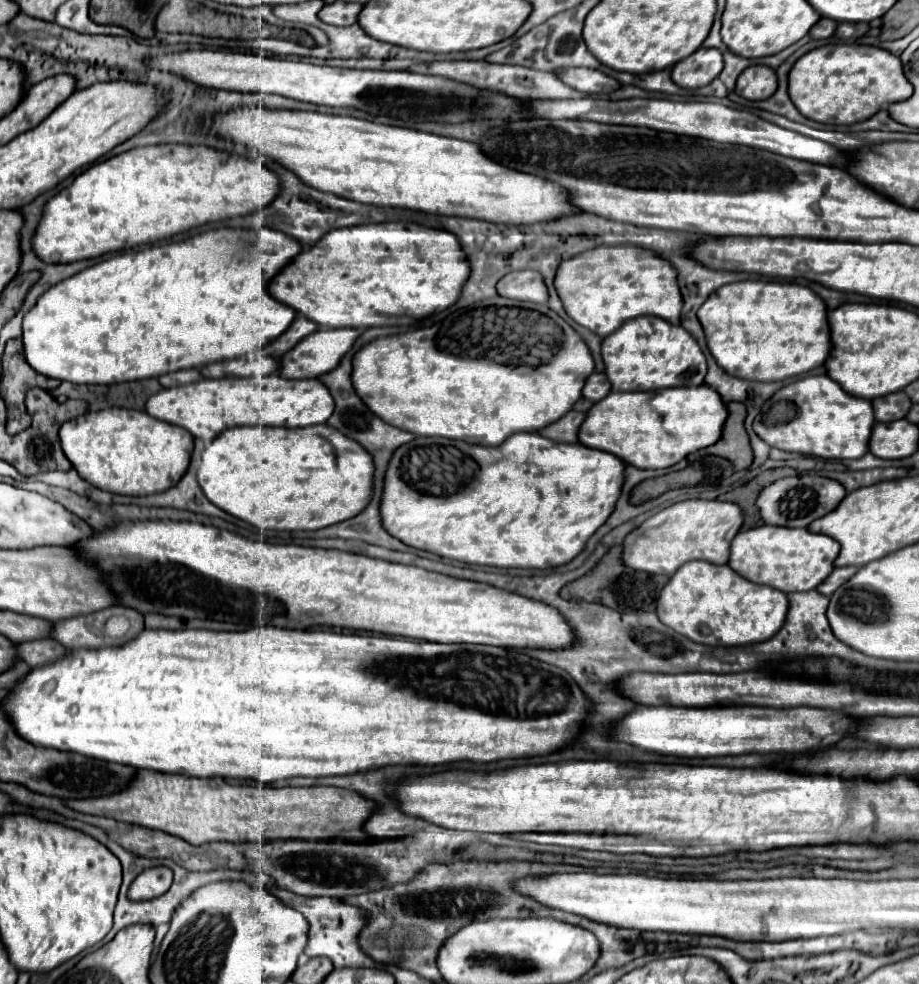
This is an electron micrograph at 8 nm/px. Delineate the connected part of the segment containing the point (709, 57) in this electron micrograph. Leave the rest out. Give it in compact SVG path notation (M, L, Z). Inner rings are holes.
M701 47L693 55L689 55L685 61L679 61L671 77L679 87L685 89L699 89L709 85L723 69L723 55L719 49L707 49Z

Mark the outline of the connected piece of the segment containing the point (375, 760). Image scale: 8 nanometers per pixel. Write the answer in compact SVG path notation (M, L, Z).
M271 625L253 627L249 631L207 631L207 629L143 629L135 639L119 647L101 649L69 649L67 655L53 663L31 669L17 681L11 693L5 697L1 711L21 735L21 739L57 751L71 751L99 761L113 761L131 765L137 769L151 769L159 773L183 773L193 777L235 777L235 779L257 779L259 783L273 783L287 777L325 777L325 775L347 775L383 765L419 763L439 765L453 761L475 761L489 763L499 759L535 757L557 751L559 747L573 741L579 733L579 725L585 719L585 697L575 681L553 665L531 659L523 653L515 653L503 647L489 645L443 645L429 641L411 641L399 637L371 637L371 635L349 635L333 631L297 631L279 629Z

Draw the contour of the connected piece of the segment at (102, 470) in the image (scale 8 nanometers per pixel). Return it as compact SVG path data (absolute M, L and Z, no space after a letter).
M135 409L89 411L59 429L63 453L91 485L119 495L151 495L173 487L185 473L193 451L193 435Z

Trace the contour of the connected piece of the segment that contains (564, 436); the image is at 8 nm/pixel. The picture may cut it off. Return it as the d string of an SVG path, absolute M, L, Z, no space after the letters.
M571 409L567 415L557 419L557 423L551 423L551 425L539 429L537 433L541 433L543 437L549 437L551 441L575 443L577 441L577 431L579 431L579 425L583 423L583 419L585 419L585 413L579 413L579 411Z

